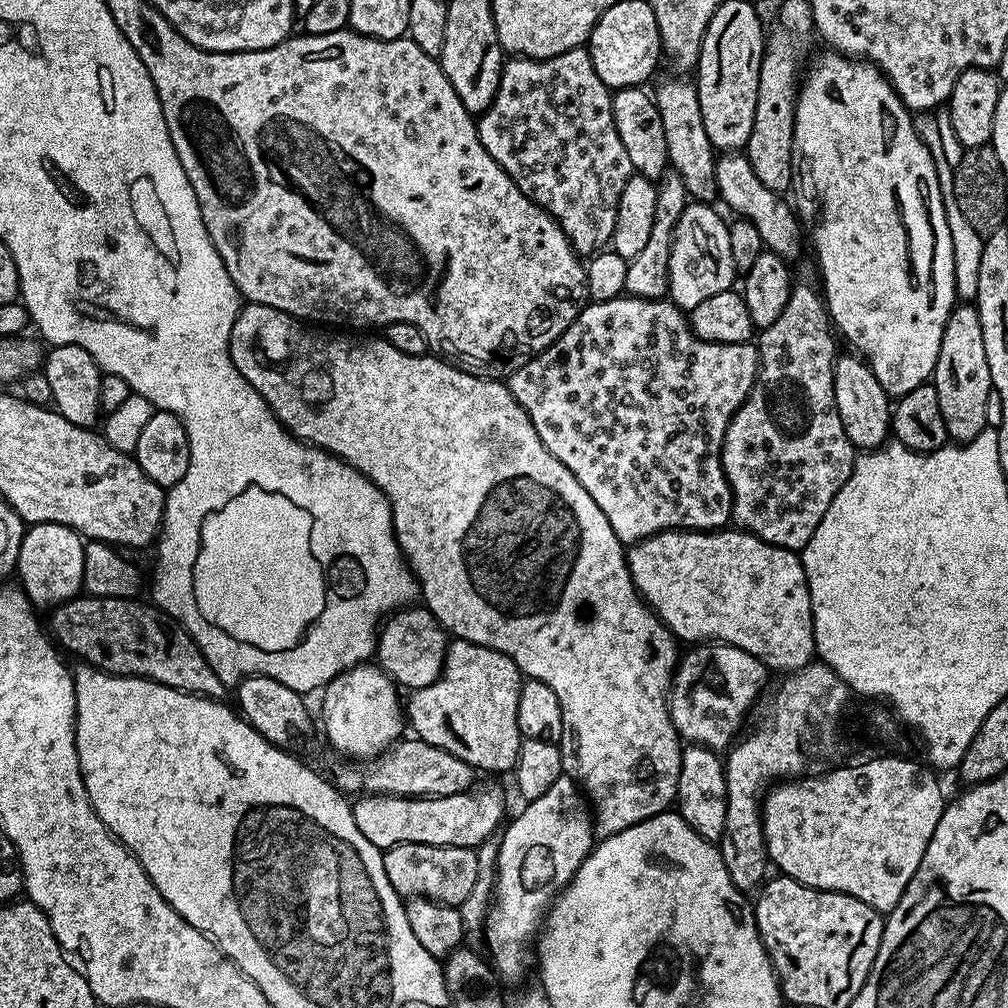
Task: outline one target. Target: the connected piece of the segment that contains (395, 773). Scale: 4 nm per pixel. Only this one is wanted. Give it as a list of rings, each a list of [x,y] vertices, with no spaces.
[[[401,738],[396,741],[390,748],[384,749],[381,756],[375,760],[367,761],[363,764],[360,762],[340,762],[336,769],[330,773],[331,779],[337,788],[345,794],[368,793],[378,796],[410,796],[419,798],[421,796],[449,796],[450,794],[462,794],[469,791],[477,783],[477,769],[471,768],[466,762],[462,762],[462,758],[454,758],[454,754],[450,754],[446,750],[442,750],[438,746],[430,746],[422,739]]]

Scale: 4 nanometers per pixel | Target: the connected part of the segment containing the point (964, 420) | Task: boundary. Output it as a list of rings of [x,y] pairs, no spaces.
[[[964,302],[952,309],[942,332],[942,346],[938,350],[938,362],[934,366],[930,383],[938,390],[938,407],[942,410],[942,422],[946,422],[949,441],[968,444],[988,427],[986,406],[992,392],[990,365],[986,363],[986,346],[982,343],[982,322],[978,322],[978,310]]]

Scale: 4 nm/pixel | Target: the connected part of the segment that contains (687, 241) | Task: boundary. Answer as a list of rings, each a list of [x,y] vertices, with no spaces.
[[[689,202],[672,235],[668,296],[682,310],[690,310],[698,302],[714,298],[714,294],[729,291],[732,279],[738,276],[734,258],[730,258],[728,224],[712,207],[708,202]]]

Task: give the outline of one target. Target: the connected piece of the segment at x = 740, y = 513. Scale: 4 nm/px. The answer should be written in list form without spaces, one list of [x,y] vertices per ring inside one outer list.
[[[799,283],[793,287],[782,314],[778,314],[778,322],[763,329],[759,336],[760,372],[750,394],[732,416],[720,451],[722,470],[732,491],[731,523],[762,538],[762,542],[799,553],[810,542],[814,530],[818,530],[826,510],[830,510],[834,494],[846,486],[858,455],[850,438],[846,438],[846,430],[842,430],[834,398],[837,337],[823,295],[810,285]]]

